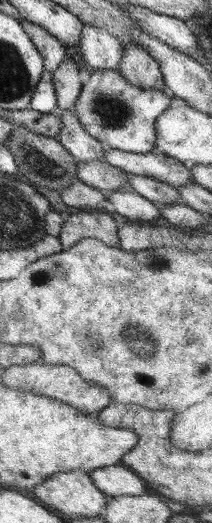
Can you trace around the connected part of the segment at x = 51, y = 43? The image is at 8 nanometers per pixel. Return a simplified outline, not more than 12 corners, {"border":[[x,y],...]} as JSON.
{"border":[[22,17],[20,24],[50,73],[69,55],[44,27]]}

